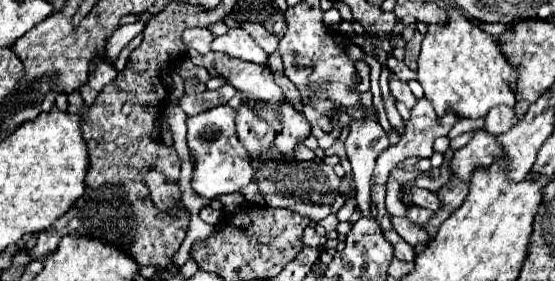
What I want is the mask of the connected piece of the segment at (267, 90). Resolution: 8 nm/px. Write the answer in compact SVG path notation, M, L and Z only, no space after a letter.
M190 49L188 55L190 55L190 61L192 61L196 67L204 67L210 75L220 75L220 77L224 77L234 89L238 89L240 93L244 93L246 101L252 103L250 107L254 109L254 113L256 113L258 117L266 119L276 131L280 129L280 121L278 121L280 113L278 113L278 109L280 109L280 105L282 105L282 101L284 101L284 95L282 95L282 89L278 89L278 85L274 83L274 73L272 73L268 67L256 65L256 63L248 63L248 61L240 61L240 59L228 57L226 53L214 53L214 51L210 51L210 53L206 53L206 55L200 55L198 51Z

